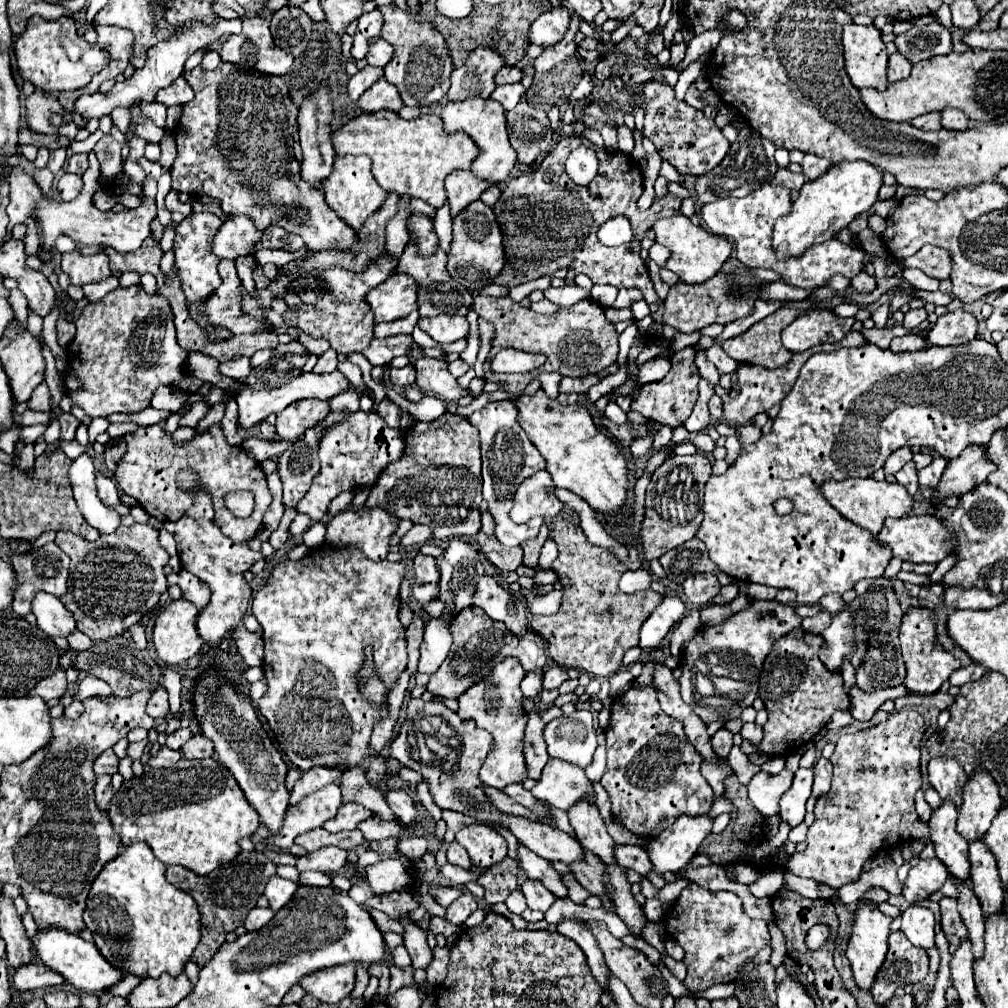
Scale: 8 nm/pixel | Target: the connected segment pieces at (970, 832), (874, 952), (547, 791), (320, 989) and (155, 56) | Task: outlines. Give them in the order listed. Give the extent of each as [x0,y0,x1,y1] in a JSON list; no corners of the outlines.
[[957,770,1001,842],[847,900,893,988],[531,758,595,812],[299,964,355,1004],[75,18,241,120]]

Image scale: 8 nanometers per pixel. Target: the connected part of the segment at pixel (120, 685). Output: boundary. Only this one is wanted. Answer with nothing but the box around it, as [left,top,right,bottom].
[75,634,159,698]

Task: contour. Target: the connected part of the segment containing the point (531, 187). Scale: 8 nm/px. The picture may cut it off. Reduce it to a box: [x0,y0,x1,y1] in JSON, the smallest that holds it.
[493,136,663,306]

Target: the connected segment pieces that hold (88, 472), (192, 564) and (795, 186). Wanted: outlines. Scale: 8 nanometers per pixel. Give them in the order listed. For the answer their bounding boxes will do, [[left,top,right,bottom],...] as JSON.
[[69,452,119,532],[175,468,263,646],[773,168,805,190]]

